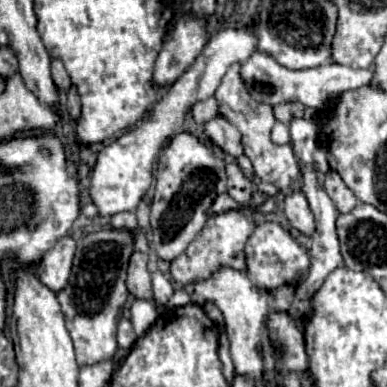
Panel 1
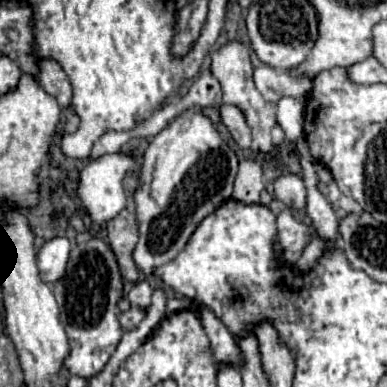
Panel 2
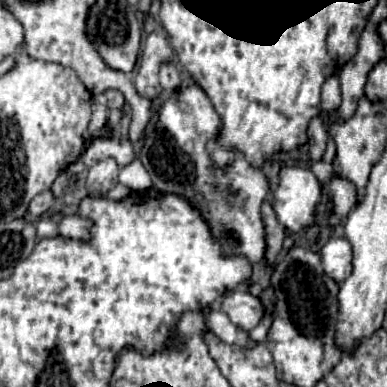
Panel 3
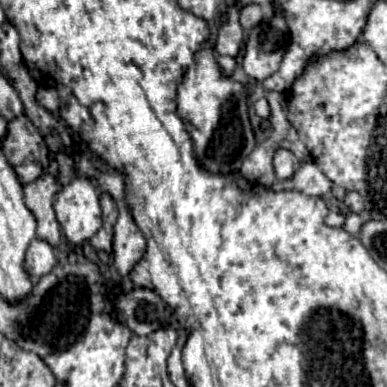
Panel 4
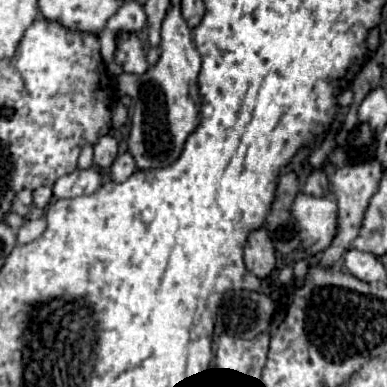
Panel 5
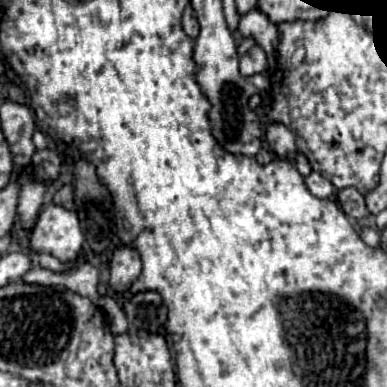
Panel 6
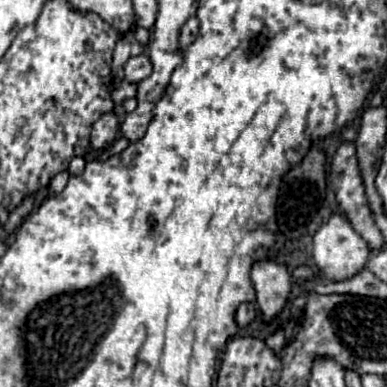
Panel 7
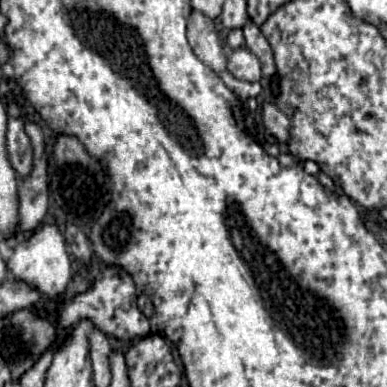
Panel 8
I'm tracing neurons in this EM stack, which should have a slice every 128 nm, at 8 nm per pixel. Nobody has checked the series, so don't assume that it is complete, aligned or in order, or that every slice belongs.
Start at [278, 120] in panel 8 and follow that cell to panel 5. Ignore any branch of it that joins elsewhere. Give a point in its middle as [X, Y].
[105, 148]

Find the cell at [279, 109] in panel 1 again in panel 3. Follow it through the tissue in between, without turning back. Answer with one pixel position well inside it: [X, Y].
[99, 105]

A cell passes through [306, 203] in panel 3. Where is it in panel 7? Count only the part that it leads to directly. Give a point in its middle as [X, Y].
[339, 253]

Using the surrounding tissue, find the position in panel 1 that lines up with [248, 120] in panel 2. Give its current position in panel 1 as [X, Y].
[248, 120]

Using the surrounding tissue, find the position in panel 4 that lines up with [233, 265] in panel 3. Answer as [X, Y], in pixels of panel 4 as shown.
[150, 269]

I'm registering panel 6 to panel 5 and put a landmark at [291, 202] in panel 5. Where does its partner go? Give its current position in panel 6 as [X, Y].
[95, 202]

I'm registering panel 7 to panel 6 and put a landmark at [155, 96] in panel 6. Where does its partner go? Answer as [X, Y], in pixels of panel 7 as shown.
[228, 93]

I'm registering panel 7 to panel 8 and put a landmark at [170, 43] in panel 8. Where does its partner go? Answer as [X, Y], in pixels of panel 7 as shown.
[211, 43]

